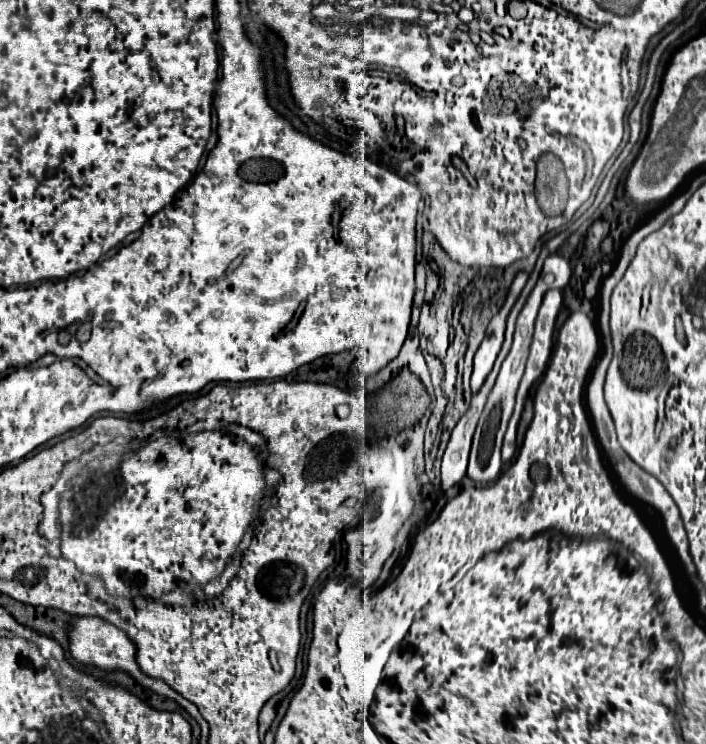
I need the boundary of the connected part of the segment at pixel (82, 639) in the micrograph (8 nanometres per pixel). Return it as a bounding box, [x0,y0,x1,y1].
[70,618,146,682]

